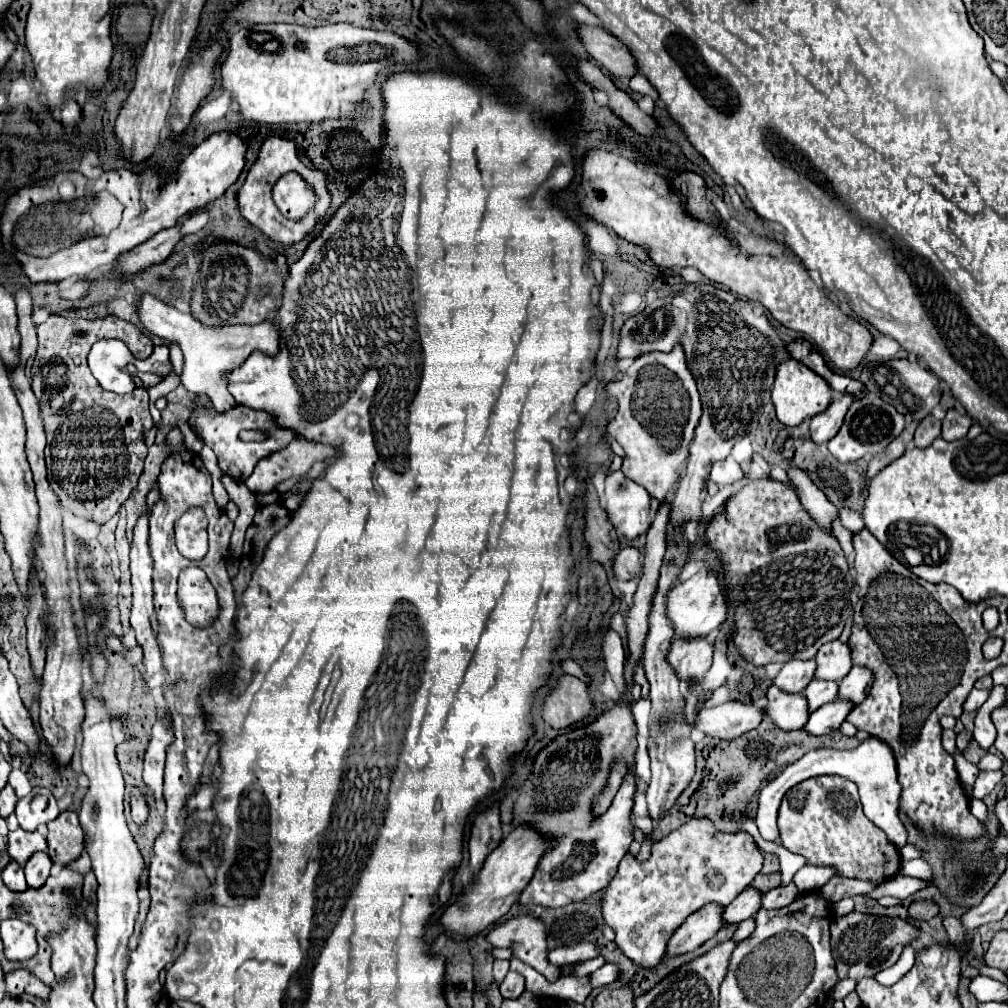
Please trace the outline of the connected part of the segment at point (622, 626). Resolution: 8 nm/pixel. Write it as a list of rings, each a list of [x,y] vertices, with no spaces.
[[[620,613],[612,617],[612,629],[622,637],[622,645],[624,645],[624,649],[626,649],[626,657],[628,657],[628,633],[626,633],[626,621],[624,621],[624,617],[622,617]]]

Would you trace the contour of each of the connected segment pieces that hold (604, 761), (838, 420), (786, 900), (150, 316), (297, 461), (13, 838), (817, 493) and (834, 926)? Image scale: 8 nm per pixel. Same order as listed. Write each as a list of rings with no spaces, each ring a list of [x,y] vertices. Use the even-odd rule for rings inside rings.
[[[628,701],[618,703],[604,713],[592,725],[584,729],[572,729],[560,735],[532,765],[532,773],[520,787],[520,797],[514,807],[514,815],[522,823],[538,827],[552,843],[552,851],[544,855],[532,883],[522,891],[522,905],[564,907],[574,901],[582,901],[588,895],[604,889],[616,875],[618,863],[628,853],[634,835],[630,813],[634,807],[634,773],[624,779],[624,787],[616,793],[612,807],[600,817],[592,819],[592,795],[604,787],[604,775],[608,775],[608,763],[616,755],[634,759],[636,733],[634,719],[630,715]]]
[[[840,395],[832,401],[832,407],[824,411],[824,415],[816,415],[810,419],[810,437],[816,445],[828,443],[842,427],[844,415],[852,405],[852,395]]]
[[[790,883],[788,887],[776,887],[762,895],[762,907],[764,909],[782,909],[782,907],[790,905],[796,897],[798,897],[798,889],[794,887],[794,883]]]
[[[142,295],[138,303],[138,315],[144,325],[144,329],[152,335],[158,335],[162,339],[176,341],[184,353],[184,371],[182,371],[182,385],[194,393],[194,395],[208,395],[210,401],[219,412],[224,412],[237,403],[234,397],[228,393],[226,375],[238,365],[242,365],[252,351],[262,353],[278,353],[278,331],[274,323],[258,323],[258,325],[218,325],[210,327],[194,319],[190,313],[180,313],[178,309],[154,299],[152,295]]]
[[[292,439],[292,443],[278,453],[272,453],[256,465],[254,473],[244,481],[250,491],[270,493],[280,481],[294,475],[306,475],[314,463],[334,459],[330,447],[320,447],[320,443],[308,443],[304,439]]]
[[[18,827],[16,831],[8,833],[8,853],[16,863],[24,865],[38,851],[46,851],[46,837],[42,837],[38,831],[28,833]]]
[[[788,469],[788,475],[790,475],[792,483],[796,485],[796,491],[798,491],[798,497],[802,501],[804,509],[808,509],[812,519],[816,519],[816,523],[820,523],[826,531],[832,531],[830,525],[838,517],[836,507],[832,507],[832,503],[828,503],[826,495],[810,479],[806,479],[806,475],[802,475],[802,471]]]
[[[848,913],[844,917],[834,917],[830,923],[830,947],[836,961],[838,977],[850,977],[856,981],[864,977],[874,977],[878,971],[892,967],[902,955],[904,947],[910,945],[910,941],[916,939],[918,933],[918,927],[898,917],[870,913]]]

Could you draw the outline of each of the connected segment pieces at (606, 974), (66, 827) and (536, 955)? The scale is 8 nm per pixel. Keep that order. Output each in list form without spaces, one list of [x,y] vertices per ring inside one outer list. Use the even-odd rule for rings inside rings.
[[[606,963],[592,975],[592,985],[594,987],[604,987],[608,983],[614,983],[620,977],[620,967],[616,963]]]
[[[64,811],[48,823],[48,855],[54,863],[68,865],[80,857],[84,849],[84,831],[74,811]]]
[[[518,915],[488,933],[488,943],[494,947],[510,947],[514,957],[534,967],[548,981],[560,977],[560,967],[548,961],[548,943],[544,923],[534,915]]]

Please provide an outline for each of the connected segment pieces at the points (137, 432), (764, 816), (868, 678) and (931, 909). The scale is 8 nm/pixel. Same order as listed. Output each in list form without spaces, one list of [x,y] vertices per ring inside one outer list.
[[[50,315],[38,327],[38,353],[32,367],[32,391],[40,399],[48,435],[46,467],[50,487],[60,503],[70,507],[68,511],[100,525],[118,513],[138,485],[148,453],[144,431],[154,427],[148,413],[148,391],[144,387],[128,395],[116,395],[96,383],[86,365],[86,355],[102,337],[124,341],[134,355],[152,353],[152,339],[130,321],[118,317],[86,321]]]
[[[870,737],[870,739],[862,741],[856,749],[842,749],[842,751],[838,751],[838,749],[814,749],[814,751],[808,751],[802,759],[788,765],[782,771],[782,775],[778,775],[774,781],[770,781],[758,795],[758,809],[756,809],[756,817],[754,817],[756,825],[760,829],[760,835],[766,841],[778,841],[778,837],[780,837],[776,817],[778,817],[780,801],[786,795],[786,791],[792,789],[796,783],[802,783],[804,779],[812,779],[812,777],[818,777],[818,775],[840,775],[840,777],[846,777],[846,779],[854,781],[858,785],[860,799],[864,801],[864,805],[862,805],[864,815],[876,827],[886,831],[889,841],[896,845],[898,849],[902,849],[906,845],[908,831],[906,831],[904,823],[898,817],[902,785],[898,783],[894,751],[876,737]]]
[[[854,665],[852,671],[840,681],[840,699],[852,699],[852,703],[862,703],[870,691],[874,673],[866,667]]]
[[[924,899],[924,901],[914,901],[908,911],[910,911],[910,915],[912,915],[914,919],[926,921],[926,919],[936,917],[940,909],[938,909],[938,905],[936,905],[932,899]]]

